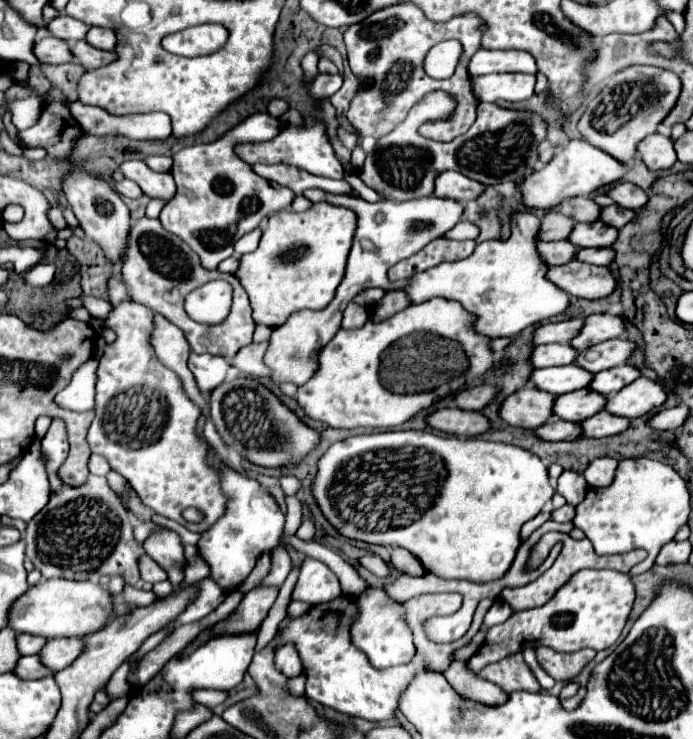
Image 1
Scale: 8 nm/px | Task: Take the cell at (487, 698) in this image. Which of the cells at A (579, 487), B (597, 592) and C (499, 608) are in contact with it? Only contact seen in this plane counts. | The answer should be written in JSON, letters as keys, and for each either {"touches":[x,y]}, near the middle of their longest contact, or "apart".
{"A":"apart","B":{"touches":[468,668]},"C":"apart"}

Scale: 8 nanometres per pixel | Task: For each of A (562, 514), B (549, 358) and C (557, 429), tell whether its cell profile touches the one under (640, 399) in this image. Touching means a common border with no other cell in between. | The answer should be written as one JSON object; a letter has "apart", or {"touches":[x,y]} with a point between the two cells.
{"A":"apart","B":"apart","C":"apart"}

